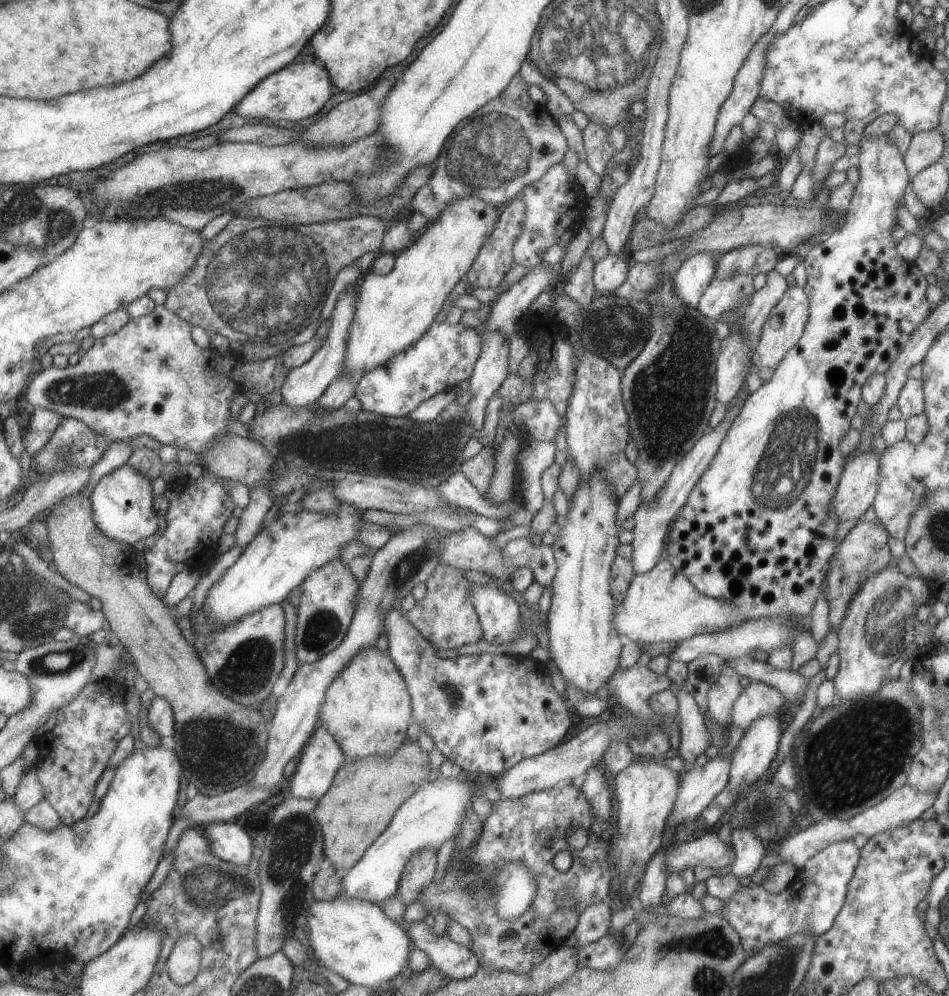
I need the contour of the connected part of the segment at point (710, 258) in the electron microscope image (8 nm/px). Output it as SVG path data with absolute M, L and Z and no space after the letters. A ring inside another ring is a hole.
M702 251L689 256L672 276L675 295L686 306L695 307L701 294L713 281L717 257L713 253Z

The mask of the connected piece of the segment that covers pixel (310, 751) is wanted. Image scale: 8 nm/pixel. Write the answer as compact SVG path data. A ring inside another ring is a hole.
M318 725L312 736L306 741L305 747L301 751L299 764L289 780L290 797L299 799L312 799L319 801L319 798L330 788L335 772L344 764L344 757L339 746L333 741L333 738Z

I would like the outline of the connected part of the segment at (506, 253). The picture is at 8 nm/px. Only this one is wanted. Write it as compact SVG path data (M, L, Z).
M519 197L509 201L505 206L501 206L498 212L498 219L495 222L491 235L488 235L483 242L482 248L475 256L469 271L466 273L467 281L473 288L494 288L501 284L505 272L511 268L514 261L511 257L511 248L515 243L516 236L520 234L520 223L523 219L523 204Z

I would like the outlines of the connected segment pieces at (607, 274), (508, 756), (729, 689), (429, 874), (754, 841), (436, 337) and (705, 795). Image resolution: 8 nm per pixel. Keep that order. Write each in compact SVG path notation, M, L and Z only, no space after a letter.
M607 255L592 267L592 282L598 294L613 293L626 280L630 261L626 255Z
M391 608L391 610L385 610L382 617L382 630L383 634L387 637L388 648L387 654L389 658L395 663L398 668L399 674L405 680L405 686L407 692L411 698L411 723L413 721L419 724L420 732L423 731L433 738L434 748L439 750L441 754L451 760L455 764L459 765L467 776L471 777L486 777L494 779L497 775L509 770L511 766L517 764L520 760L527 757L534 757L554 746L557 746L562 738L567 734L567 730L571 726L571 718L569 704L563 696L559 696L555 691L555 688L551 685L549 679L550 673L548 672L545 663L541 663L533 658L525 656L505 656L494 654L470 654L460 655L453 660L453 658L444 659L437 655L436 650L423 638L423 635L405 618L404 612Z
M723 666L717 680L707 690L709 716L721 726L731 722L731 707L742 690L739 677L735 670Z
M423 848L407 858L398 882L399 896L404 905L417 900L419 892L423 892L423 888L427 888L427 884L433 880L436 862L437 850L429 848Z
M745 822L743 826L731 830L730 842L735 860L726 871L738 879L751 876L764 856L763 843L753 834L751 828L745 826Z
M434 321L427 331L404 352L392 357L387 366L375 366L362 373L354 386L361 410L391 417L405 417L434 394L445 392L471 377L483 339L473 328Z
M717 754L716 757L709 758L701 767L694 766L689 772L685 772L683 776L680 776L676 799L666 820L667 826L676 827L683 820L699 817L701 810L709 805L709 802L712 802L711 800L725 788L729 778L731 757L731 754L728 757L722 757L720 754Z

